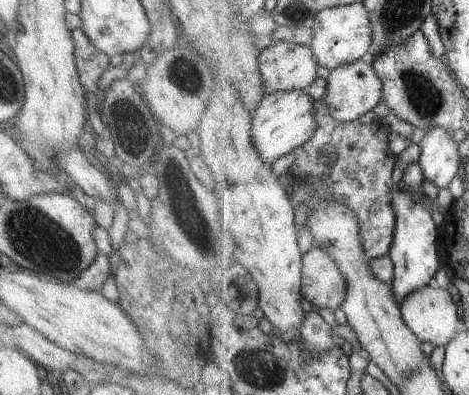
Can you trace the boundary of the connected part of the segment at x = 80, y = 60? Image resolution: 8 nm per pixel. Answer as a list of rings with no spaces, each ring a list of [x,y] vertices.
[[[79,26],[69,32],[73,41],[73,60],[80,85],[86,92],[96,94],[96,84],[102,72],[109,66],[109,57],[88,41]]]

